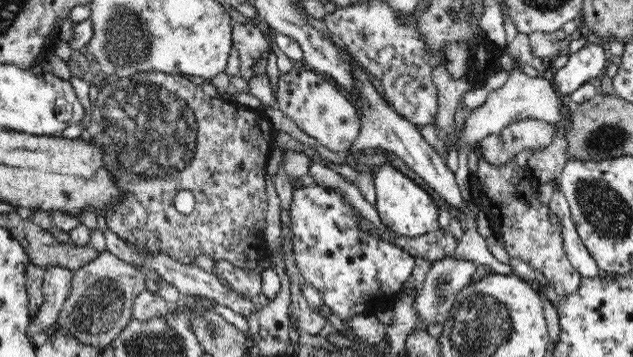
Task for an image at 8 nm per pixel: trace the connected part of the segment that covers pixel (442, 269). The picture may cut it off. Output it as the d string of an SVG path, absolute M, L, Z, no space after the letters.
M451 257L434 261L426 276L421 294L414 302L414 309L420 314L420 325L416 328L425 328L427 324L436 322L441 325L453 309L456 295L473 282L473 272L477 265L471 261L457 261Z

